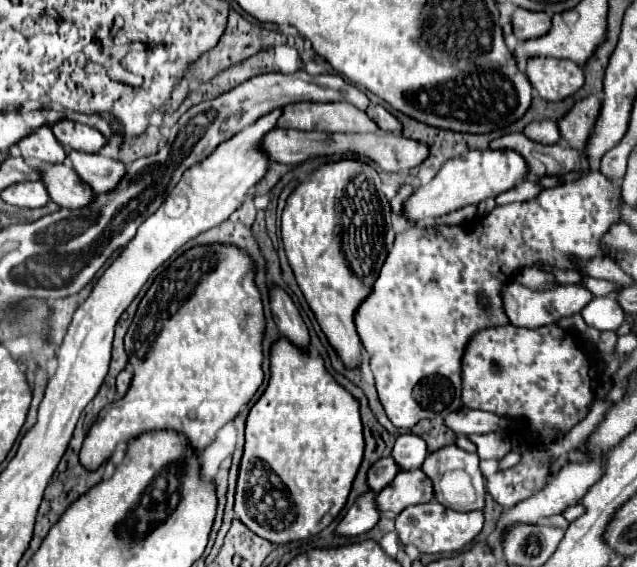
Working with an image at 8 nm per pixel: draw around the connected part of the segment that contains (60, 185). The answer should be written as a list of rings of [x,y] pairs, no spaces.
[[[71,162],[59,166],[45,166],[45,186],[49,186],[49,196],[55,204],[69,210],[81,210],[89,206],[95,192],[77,176]]]

